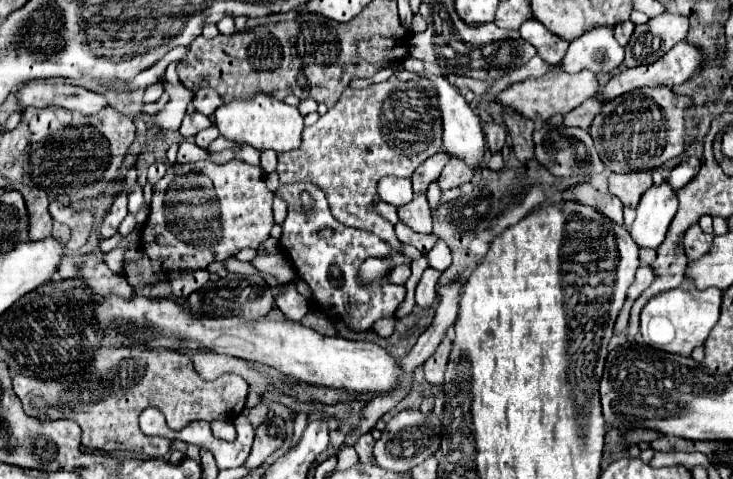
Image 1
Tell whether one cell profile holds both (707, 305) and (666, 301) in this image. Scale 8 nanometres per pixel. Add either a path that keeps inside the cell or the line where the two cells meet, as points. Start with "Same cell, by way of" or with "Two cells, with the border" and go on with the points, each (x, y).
Same cell, by way of (688, 317)

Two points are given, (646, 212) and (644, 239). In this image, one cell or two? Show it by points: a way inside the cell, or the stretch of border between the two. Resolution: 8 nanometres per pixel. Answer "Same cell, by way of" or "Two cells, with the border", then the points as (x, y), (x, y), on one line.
Same cell, by way of (650, 225)

